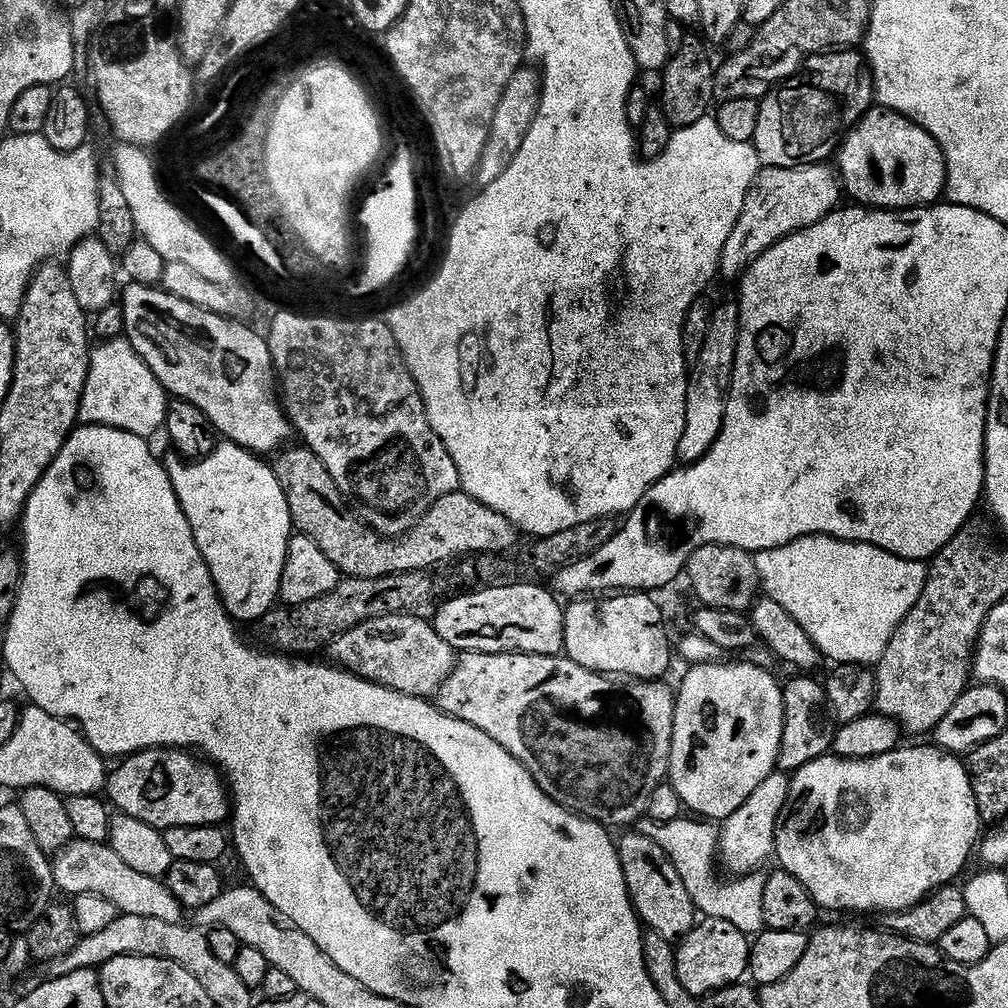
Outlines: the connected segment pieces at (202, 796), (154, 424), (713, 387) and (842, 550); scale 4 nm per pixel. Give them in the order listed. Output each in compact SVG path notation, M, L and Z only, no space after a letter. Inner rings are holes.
M148 748L117 764L120 765L111 769L106 781L107 799L117 813L161 830L174 826L220 826L229 819L230 792L223 775L207 759L191 751Z
M126 338L105 340L92 349L92 361L80 403L79 423L97 424L152 438L165 427L170 397Z
M717 303L714 307L714 318L710 322L710 334L706 334L706 346L702 346L702 354L698 354L698 362L690 368L686 398L686 430L682 430L682 442L678 442L676 455L681 465L687 466L701 460L714 446L718 434L722 434L728 395L732 389L739 337L739 303Z
M803 536L786 546L778 546L774 550L766 550L759 553L758 567L763 595L774 598L774 602L778 602L778 606L783 606L796 619L798 626L802 626L802 630L806 630L806 634L810 634L810 638L818 646L821 657L825 661L833 660L831 663L836 666L842 664L872 666L879 662L886 650L886 646L890 646L890 638L894 638L894 634L898 630L900 623L906 618L906 614L910 614L910 610L914 610L914 606L928 581L928 564L923 560L898 558L881 548L875 548L869 544L851 544L849 540L839 540L833 536Z

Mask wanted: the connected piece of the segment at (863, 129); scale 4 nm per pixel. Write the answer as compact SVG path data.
M879 106L869 108L843 137L838 156L839 152L838 179L843 191L847 195L849 192L857 205L872 210L927 208L945 195L946 158L942 146L938 146L922 126L910 122L902 114Z

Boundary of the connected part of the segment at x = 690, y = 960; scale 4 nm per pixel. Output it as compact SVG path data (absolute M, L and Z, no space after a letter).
M722 918L701 919L691 934L679 941L676 950L678 978L690 994L707 998L726 986L741 983L749 975L751 953L749 933L738 930L738 926L730 926L730 922Z

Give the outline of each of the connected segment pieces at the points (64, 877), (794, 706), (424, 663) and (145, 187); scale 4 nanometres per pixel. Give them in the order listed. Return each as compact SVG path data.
M73 839L61 852L55 853L52 860L52 873L57 889L69 892L75 898L82 894L98 894L114 902L117 913L138 918L158 918L161 922L185 923L186 910L174 898L167 883L159 876L138 874L131 866L126 866L118 854L108 844L95 844L85 840Z
M796 674L789 684L783 685L784 725L776 766L779 771L787 774L796 772L802 766L829 755L836 737L838 721L830 706L827 687L821 681L819 684L808 676L811 675Z
M401 614L398 616L383 616L362 622L354 626L354 630L346 630L346 634L336 637L330 645L331 659L339 667L361 676L372 684L383 688L390 688L400 692L403 696L418 696L421 698L435 697L437 690L446 682L446 678L456 665L458 653L438 634L438 630L431 623L419 620L416 614Z
M121 143L120 149L113 154L112 160L116 163L115 179L119 180L122 186L122 194L126 194L126 199L130 202L130 210L134 210L134 222L137 233L158 254L162 254L165 262L186 262L190 270L202 274L202 278L210 278L210 282L228 284L228 260L223 251L215 245L208 244L202 236L191 225L185 224L179 213L160 197L160 190L157 190L153 179L156 177L156 166L151 155L148 156L143 147Z

